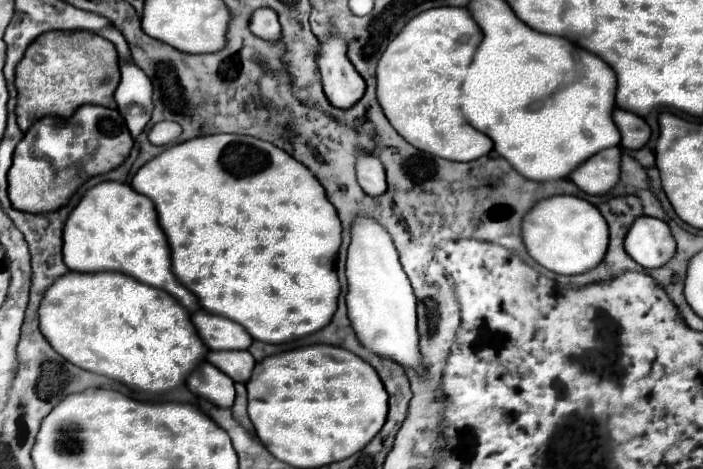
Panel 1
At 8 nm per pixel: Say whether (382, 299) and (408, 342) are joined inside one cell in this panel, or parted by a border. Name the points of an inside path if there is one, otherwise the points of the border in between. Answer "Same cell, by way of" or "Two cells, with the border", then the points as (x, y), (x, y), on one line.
Same cell, by way of (390, 321)

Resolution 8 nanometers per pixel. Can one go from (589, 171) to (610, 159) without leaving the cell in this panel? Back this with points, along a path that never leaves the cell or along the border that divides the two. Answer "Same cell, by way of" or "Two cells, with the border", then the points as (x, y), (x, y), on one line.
Same cell, by way of (601, 168)

